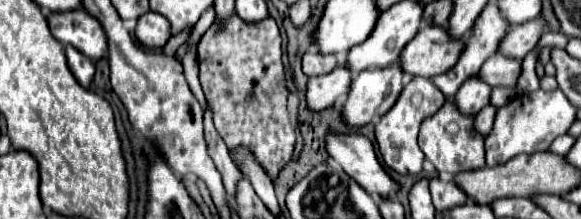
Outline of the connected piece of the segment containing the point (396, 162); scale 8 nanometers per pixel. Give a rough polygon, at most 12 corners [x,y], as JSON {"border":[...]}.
{"border":[[415,77],[375,123],[387,167],[419,175],[421,123],[447,97]]}

